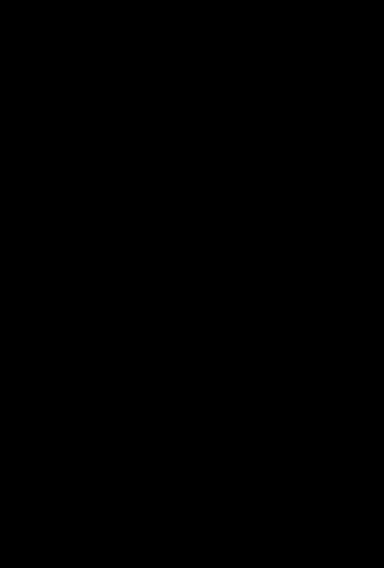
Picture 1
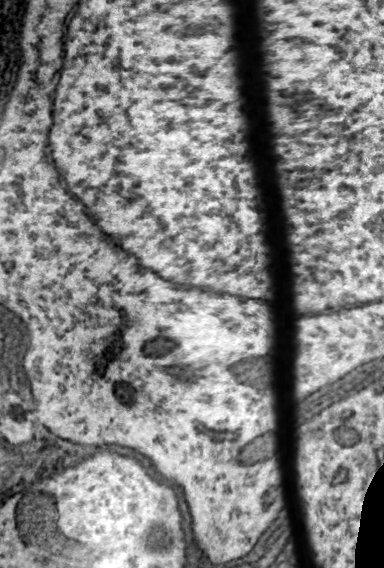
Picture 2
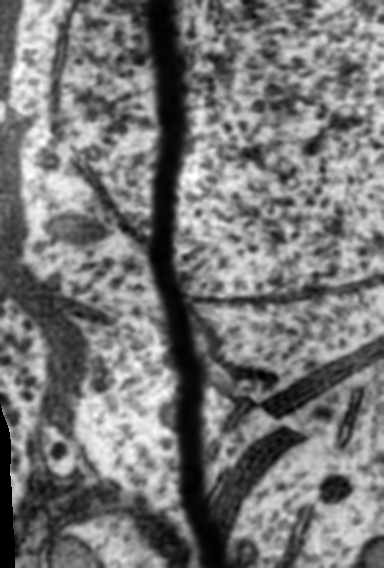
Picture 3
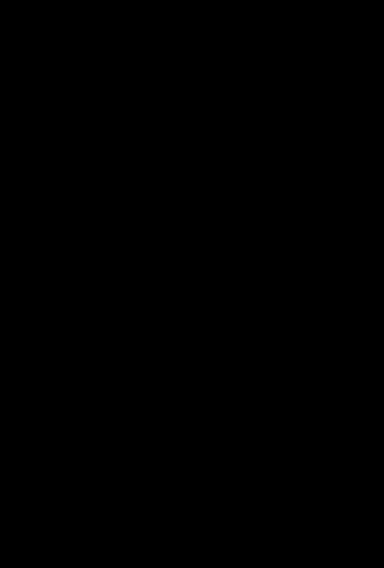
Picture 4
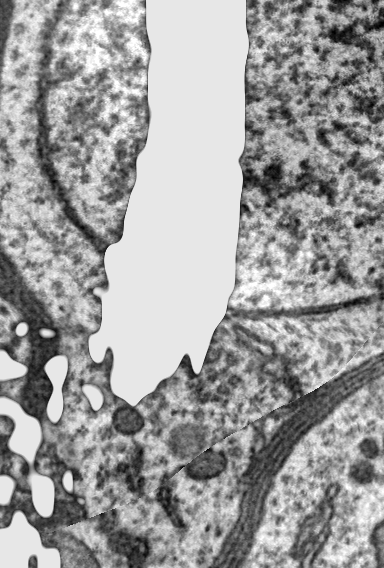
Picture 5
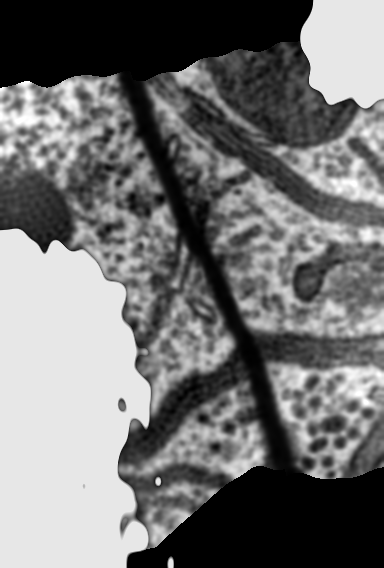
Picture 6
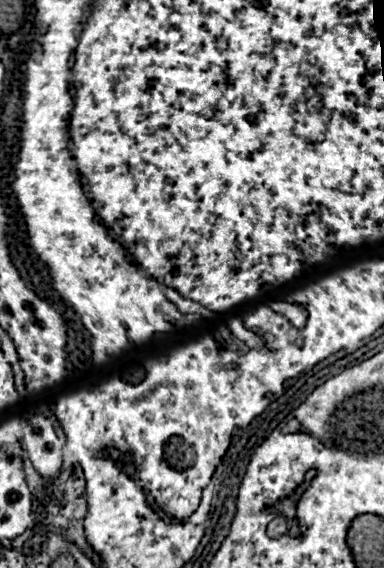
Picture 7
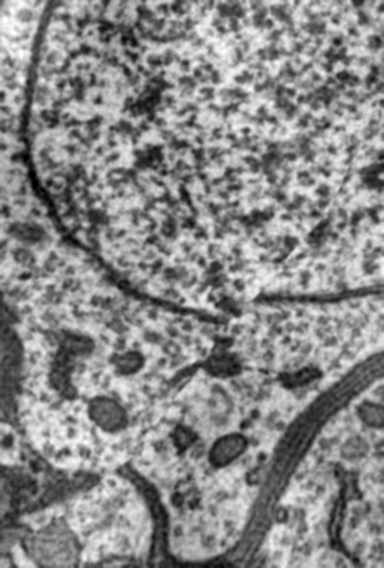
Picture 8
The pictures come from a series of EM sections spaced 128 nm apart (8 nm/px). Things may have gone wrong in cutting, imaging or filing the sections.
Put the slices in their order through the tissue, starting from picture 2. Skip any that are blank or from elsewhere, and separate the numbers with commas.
2, 8, 3, 5, 7, 6

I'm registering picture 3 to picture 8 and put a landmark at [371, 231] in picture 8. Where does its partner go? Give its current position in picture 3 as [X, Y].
[332, 234]

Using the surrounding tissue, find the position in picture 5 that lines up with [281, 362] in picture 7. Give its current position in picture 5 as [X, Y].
[274, 390]

